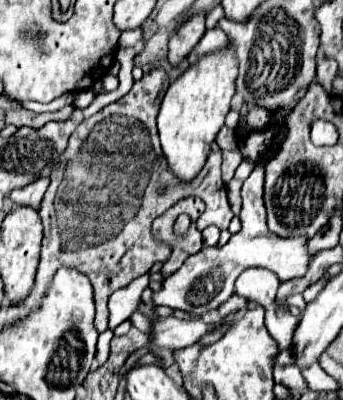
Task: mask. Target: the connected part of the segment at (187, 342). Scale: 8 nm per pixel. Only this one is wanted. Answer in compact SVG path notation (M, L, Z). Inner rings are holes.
M174 316L160 318L154 324L152 332L152 344L162 348L186 348L196 344L204 334L216 330L218 322L204 322L202 318L190 318L190 320L178 320Z

